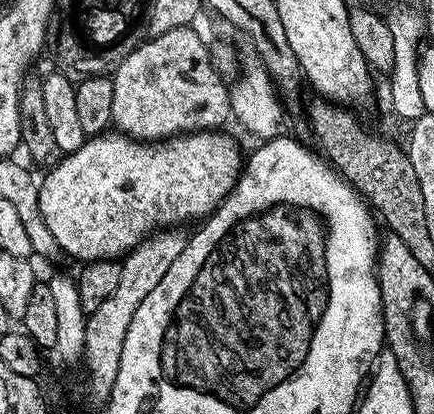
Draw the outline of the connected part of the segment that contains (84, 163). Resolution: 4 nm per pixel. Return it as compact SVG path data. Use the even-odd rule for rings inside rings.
M106 130L100 136L91 136L86 139L83 146L79 146L73 152L62 155L56 165L50 167L45 177L39 180L39 210L47 230L55 238L58 249L62 253L74 256L77 262L88 262L90 260L104 260L106 258L121 258L133 251L135 245L141 243L142 239L154 230L162 226L169 226L172 220L197 220L208 217L218 206L225 201L229 191L237 184L237 179L241 177L243 167L243 152L241 148L228 136L225 130L202 130L191 132L179 136L170 136L168 139L156 142L146 142L141 138L130 138L116 130Z

